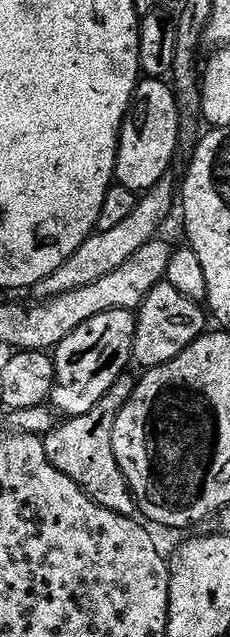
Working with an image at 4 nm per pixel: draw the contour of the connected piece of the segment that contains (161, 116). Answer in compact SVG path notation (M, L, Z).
M147 78L139 82L130 101L130 108L122 119L122 132L118 134L118 156L114 162L114 179L121 190L131 193L151 191L160 180L167 178L170 162L178 151L178 99L169 82Z

